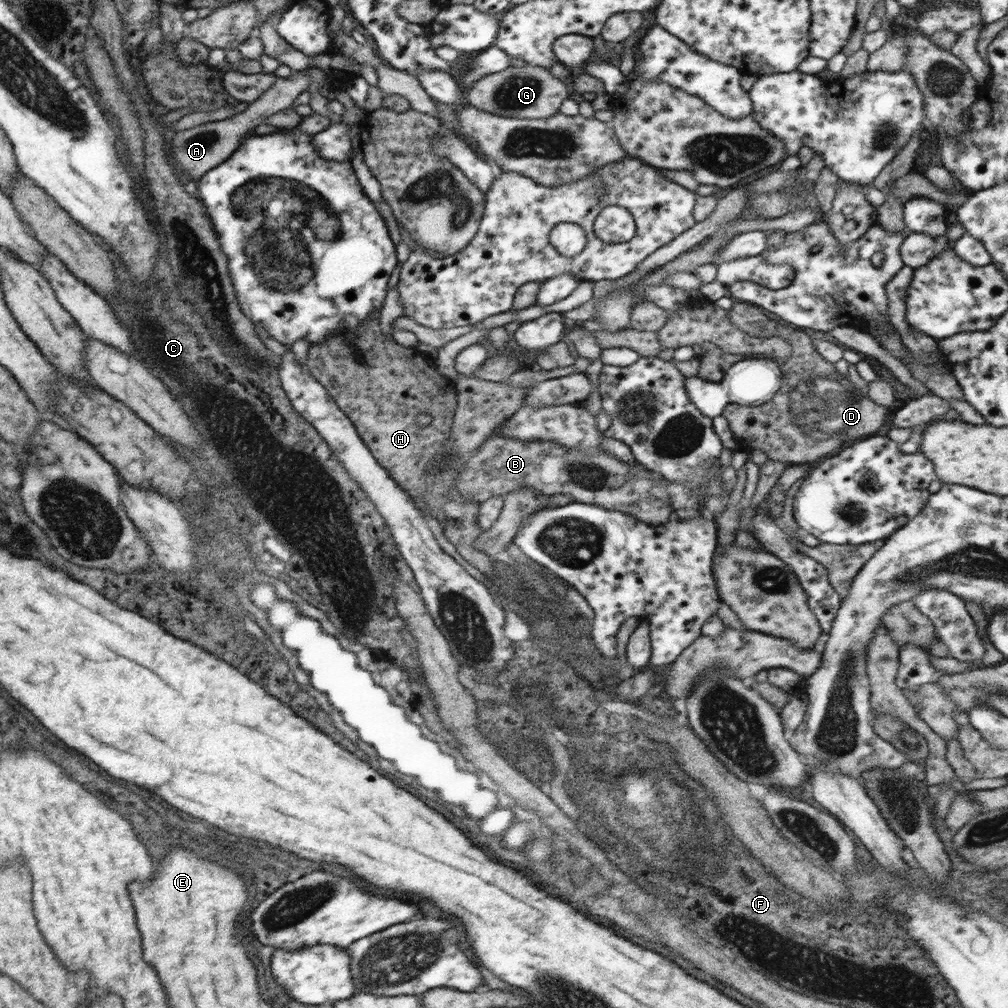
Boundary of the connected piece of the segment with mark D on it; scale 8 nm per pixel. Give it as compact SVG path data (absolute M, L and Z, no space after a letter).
M784 328L782 338L786 338L785 341L790 343L792 347L792 352L786 358L776 357L771 353L730 354L712 342L701 344L706 354L700 358L700 368L697 375L707 381L720 381L733 364L744 359L772 359L781 368L784 381L768 402L758 406L732 403L723 410L721 415L729 422L732 434L736 437L736 445L740 449L748 451L752 448L760 448L760 452L767 453L768 460L782 461L786 466L808 464L808 462L812 465L812 460L824 460L824 456L832 456L832 454L840 452L840 448L854 444L854 442L860 442L862 438L874 435L882 428L889 413L888 407L876 404L867 396L862 395L850 383L848 376L838 373L834 363L828 362L817 352L814 340L810 340L810 336L806 332L800 332L794 328Z

